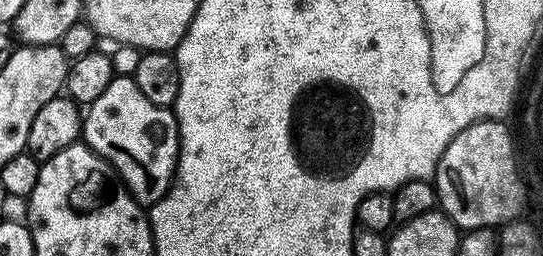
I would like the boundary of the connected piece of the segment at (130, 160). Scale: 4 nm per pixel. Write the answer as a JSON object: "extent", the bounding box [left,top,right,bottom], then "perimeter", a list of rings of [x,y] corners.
{"extent":[83,75,179,206],"perimeter":[[[114,75],[111,86],[107,86],[107,90],[103,90],[103,94],[99,94],[99,98],[95,98],[95,102],[88,105],[83,116],[83,140],[110,164],[138,204],[152,206],[165,197],[177,171],[179,155],[177,118],[170,109],[155,106],[155,102],[150,102],[144,96],[143,90],[139,90],[132,76]]]}

